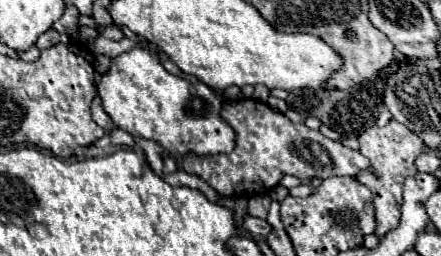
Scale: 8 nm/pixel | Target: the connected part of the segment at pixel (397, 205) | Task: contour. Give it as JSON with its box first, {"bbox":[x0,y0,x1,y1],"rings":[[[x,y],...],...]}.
{"bbox":[357,121,425,239],"rings":[[[389,121],[385,127],[371,127],[365,133],[359,135],[359,143],[361,143],[361,155],[365,155],[375,173],[361,173],[357,175],[357,179],[367,185],[373,191],[373,205],[375,205],[375,215],[377,215],[377,231],[375,235],[381,239],[385,237],[391,229],[395,229],[399,225],[399,217],[401,217],[401,193],[403,193],[403,179],[407,175],[417,173],[413,161],[419,153],[425,153],[425,145],[423,141],[409,131],[405,125],[397,123],[397,121]]]}

